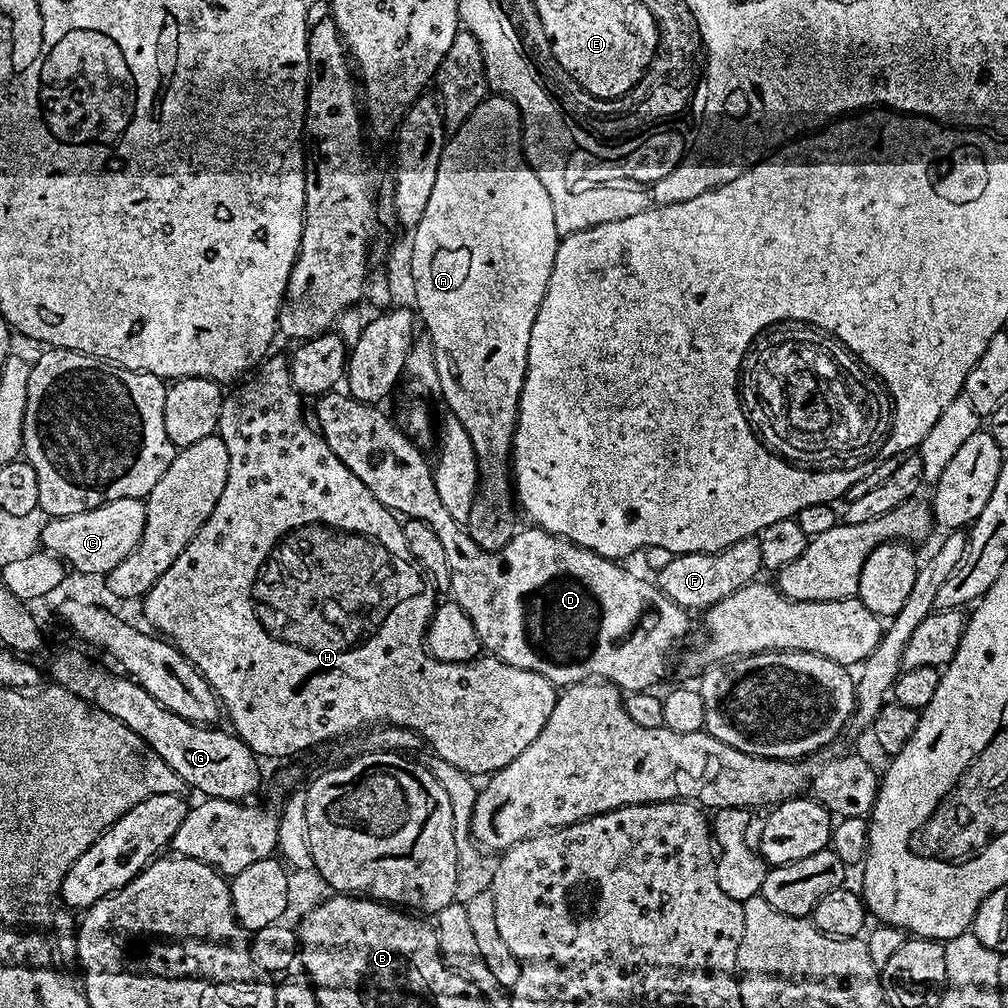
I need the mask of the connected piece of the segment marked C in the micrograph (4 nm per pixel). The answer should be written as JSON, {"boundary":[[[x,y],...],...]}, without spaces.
{"boundary":[[[118,498],[106,501],[94,510],[82,510],[80,514],[51,517],[41,530],[39,543],[43,551],[61,557],[69,569],[77,568],[88,576],[96,576],[99,572],[101,575],[114,570],[114,566],[138,546],[145,526],[144,500]]]}

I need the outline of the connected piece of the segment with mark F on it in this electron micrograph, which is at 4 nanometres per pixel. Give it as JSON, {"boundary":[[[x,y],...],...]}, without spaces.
{"boundary":[[[747,536],[720,552],[681,552],[673,555],[667,566],[658,569],[658,587],[682,609],[707,610],[722,598],[753,583],[763,568],[760,541],[756,536]]]}

